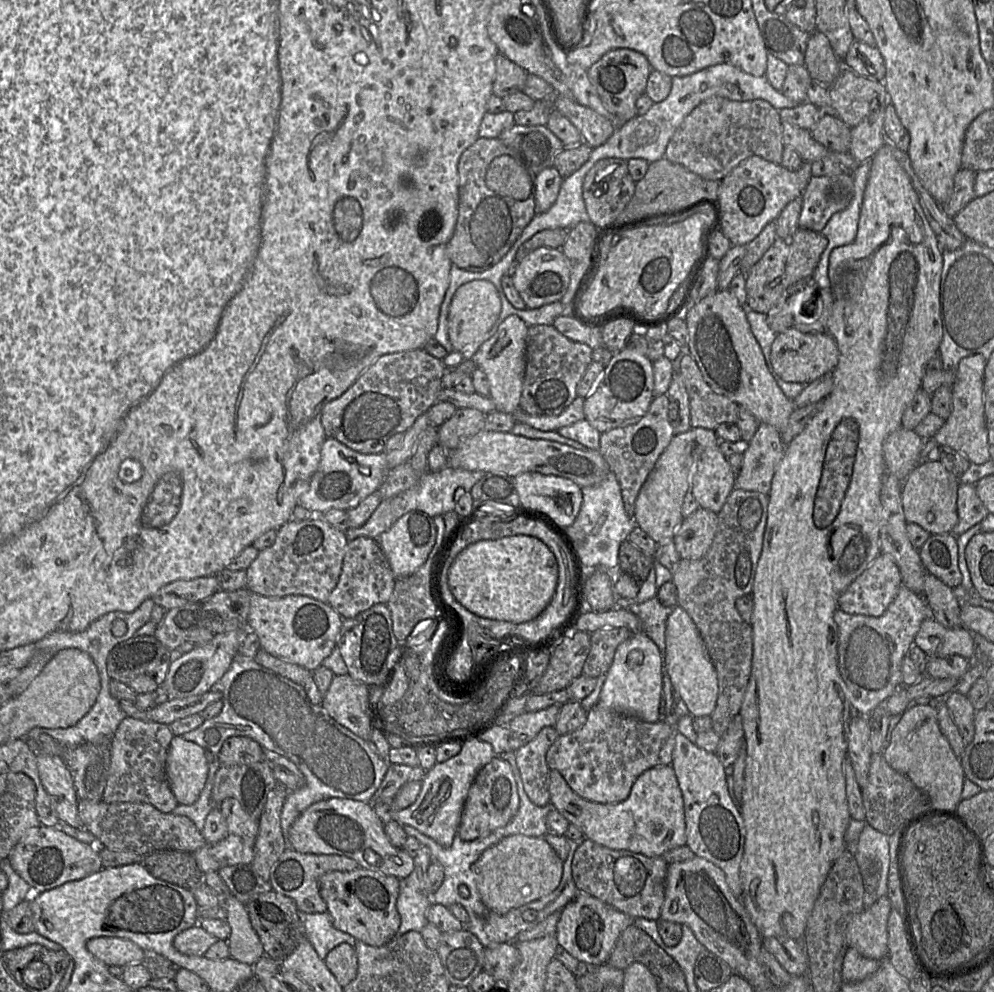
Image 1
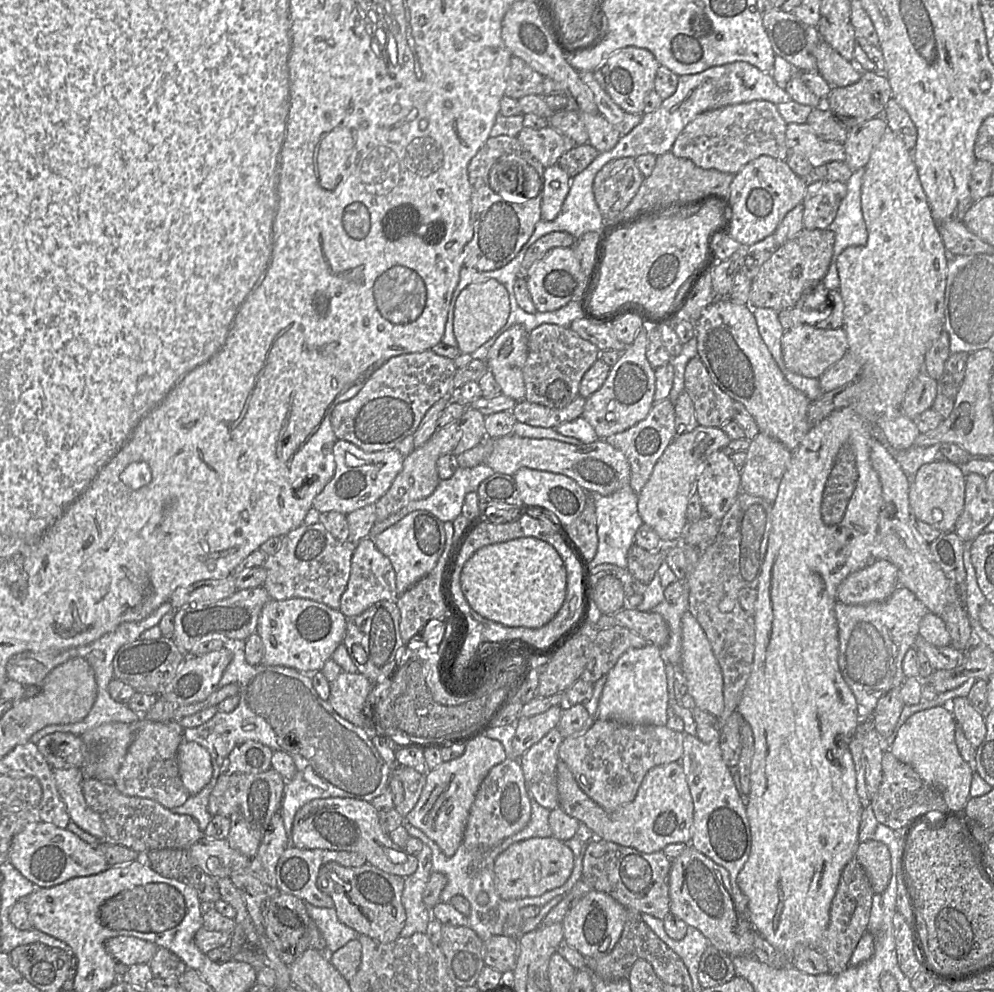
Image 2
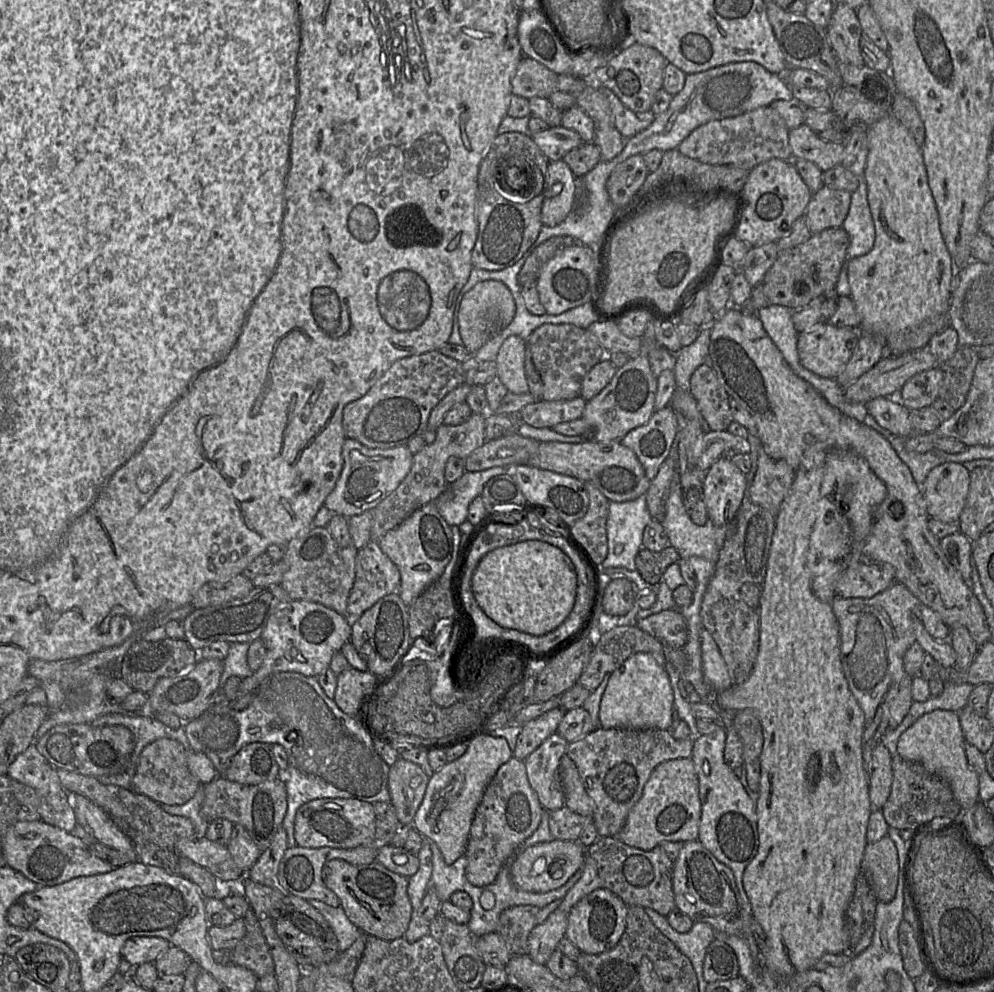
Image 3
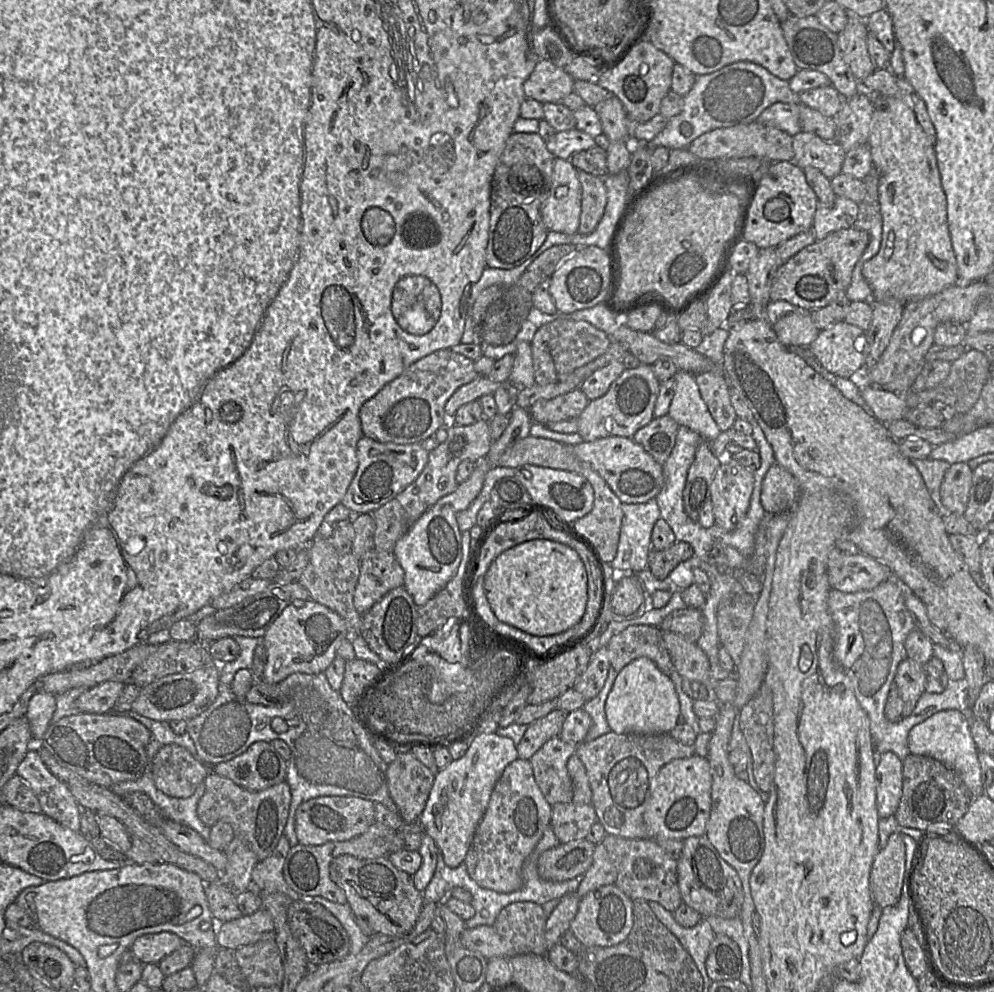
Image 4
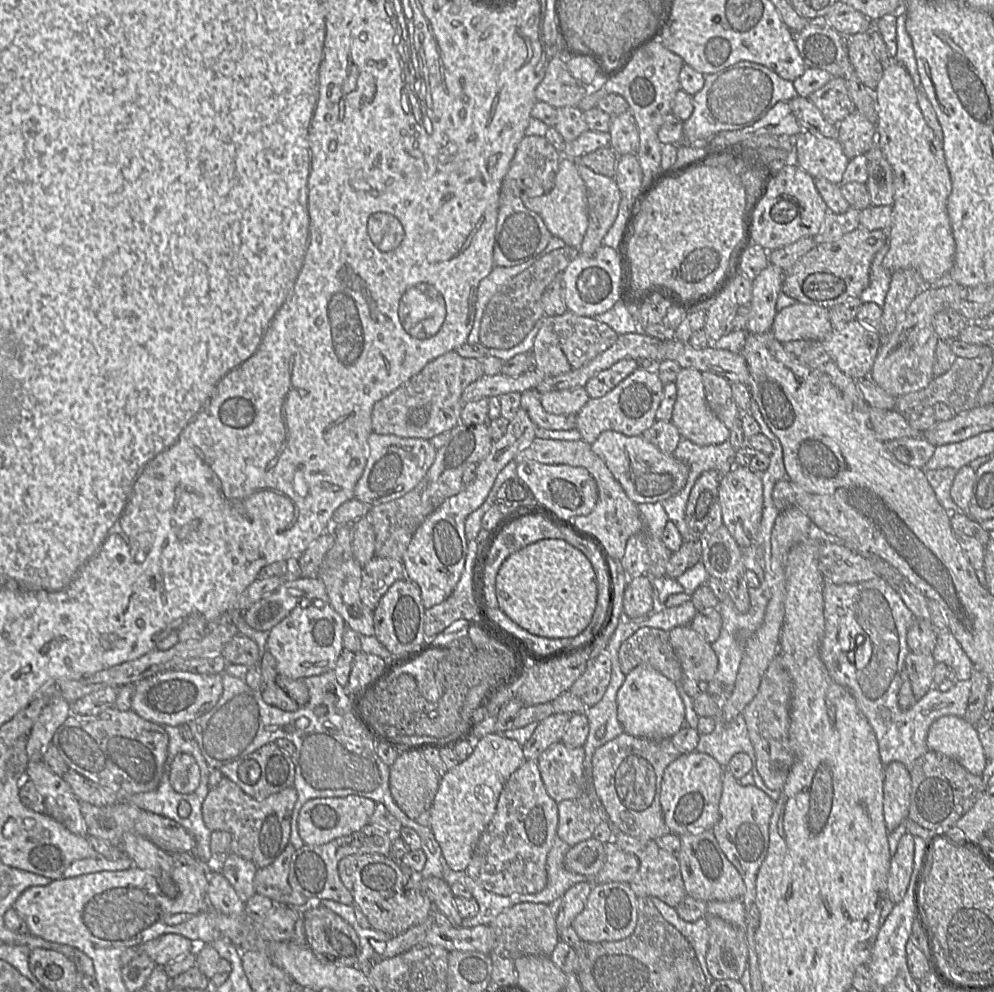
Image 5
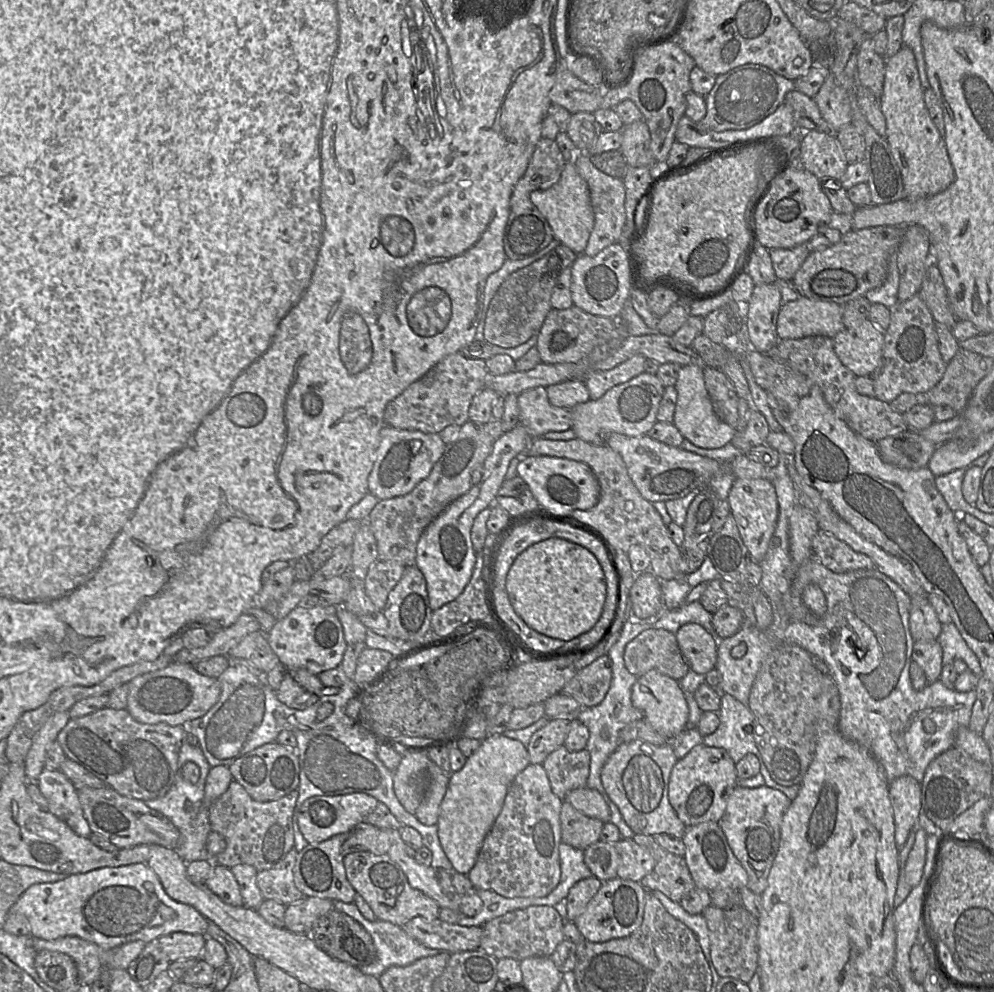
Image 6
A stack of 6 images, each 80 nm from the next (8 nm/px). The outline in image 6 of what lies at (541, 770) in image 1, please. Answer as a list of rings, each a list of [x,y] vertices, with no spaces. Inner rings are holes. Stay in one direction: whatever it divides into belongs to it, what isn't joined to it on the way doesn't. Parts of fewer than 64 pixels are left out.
[[[563,745],[547,756],[542,764],[552,792],[562,801],[575,789],[584,788],[590,772],[587,749],[570,752]]]

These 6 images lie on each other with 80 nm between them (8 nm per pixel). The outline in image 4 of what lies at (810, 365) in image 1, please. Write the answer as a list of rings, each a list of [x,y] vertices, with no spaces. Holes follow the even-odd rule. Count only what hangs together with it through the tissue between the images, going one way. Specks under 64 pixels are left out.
[[[843,321],[820,330],[808,348],[828,372],[860,381],[865,344],[865,330]]]

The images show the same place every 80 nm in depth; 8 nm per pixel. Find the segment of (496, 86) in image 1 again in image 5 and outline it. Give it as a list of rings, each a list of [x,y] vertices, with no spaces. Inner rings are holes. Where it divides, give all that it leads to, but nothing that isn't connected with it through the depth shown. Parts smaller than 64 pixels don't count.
[[[566,56],[548,58],[545,75],[535,90],[537,101],[545,102],[554,108],[577,107],[590,87],[573,77],[566,66]]]

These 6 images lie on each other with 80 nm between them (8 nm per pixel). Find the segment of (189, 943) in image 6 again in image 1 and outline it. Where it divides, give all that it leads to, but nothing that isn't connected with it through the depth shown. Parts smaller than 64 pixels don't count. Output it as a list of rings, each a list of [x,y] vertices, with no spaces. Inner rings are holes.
[[[96,937],[87,941],[87,950],[107,966],[125,967],[142,963],[147,953],[134,942],[117,937]]]

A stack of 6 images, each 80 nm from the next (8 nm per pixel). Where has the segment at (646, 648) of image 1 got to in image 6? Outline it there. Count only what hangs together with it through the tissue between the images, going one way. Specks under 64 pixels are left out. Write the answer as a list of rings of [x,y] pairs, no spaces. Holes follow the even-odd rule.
[[[656,670],[637,678],[632,687],[631,701],[653,729],[668,739],[674,738],[688,726],[688,705],[678,681]]]

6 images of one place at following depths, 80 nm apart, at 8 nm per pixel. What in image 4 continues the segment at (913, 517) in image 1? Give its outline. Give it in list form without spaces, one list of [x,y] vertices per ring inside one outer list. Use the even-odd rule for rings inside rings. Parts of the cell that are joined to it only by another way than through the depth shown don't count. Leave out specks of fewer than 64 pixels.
[[[967,463],[951,464],[940,486],[940,502],[945,513],[963,515],[969,501],[973,471]]]

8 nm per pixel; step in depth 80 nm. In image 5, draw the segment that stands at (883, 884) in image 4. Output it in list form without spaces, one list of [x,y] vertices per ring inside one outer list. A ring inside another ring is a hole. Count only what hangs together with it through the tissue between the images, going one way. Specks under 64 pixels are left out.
[[[910,833],[903,835],[890,860],[888,897],[895,904],[901,902],[907,892],[914,867],[915,840]]]

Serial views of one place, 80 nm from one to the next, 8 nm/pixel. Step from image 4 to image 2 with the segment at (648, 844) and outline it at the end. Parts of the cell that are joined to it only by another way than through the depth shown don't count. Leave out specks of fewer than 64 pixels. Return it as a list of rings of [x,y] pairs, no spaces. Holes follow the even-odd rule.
[[[594,838],[586,845],[581,880],[598,892],[610,895],[627,911],[663,920],[670,913],[669,874],[672,861],[663,851],[642,853],[636,849]]]

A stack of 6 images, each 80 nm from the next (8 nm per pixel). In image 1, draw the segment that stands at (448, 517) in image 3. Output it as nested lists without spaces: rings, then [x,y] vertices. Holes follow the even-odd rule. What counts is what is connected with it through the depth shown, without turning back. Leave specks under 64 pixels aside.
[[[446,467],[438,472],[428,471],[420,476],[418,483],[412,488],[394,497],[382,500],[364,525],[358,528],[349,528],[345,532],[345,536],[348,542],[360,536],[376,539],[409,511],[422,511],[430,517],[437,515],[443,516],[447,512],[454,511],[454,493],[456,489],[463,488],[466,492],[470,492],[474,484],[485,474],[486,472],[479,470],[468,471],[464,469],[453,469],[451,467]]]

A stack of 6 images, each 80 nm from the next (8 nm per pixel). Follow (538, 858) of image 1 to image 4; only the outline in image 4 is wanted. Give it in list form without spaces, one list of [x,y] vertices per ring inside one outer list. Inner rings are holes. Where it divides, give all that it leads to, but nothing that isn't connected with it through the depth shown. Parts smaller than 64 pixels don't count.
[[[583,840],[560,843],[538,859],[538,874],[547,881],[562,882],[584,875],[593,862],[596,845]]]

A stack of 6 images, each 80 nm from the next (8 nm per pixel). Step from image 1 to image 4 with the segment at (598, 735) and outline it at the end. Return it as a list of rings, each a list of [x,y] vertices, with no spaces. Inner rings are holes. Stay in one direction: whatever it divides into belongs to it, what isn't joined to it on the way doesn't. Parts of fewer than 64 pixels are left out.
[[[610,731],[592,741],[579,743],[575,755],[585,766],[592,791],[592,806],[606,834],[626,839],[647,838],[643,816],[659,770],[673,759],[687,758],[694,753],[694,746],[682,744],[669,733],[623,734]]]

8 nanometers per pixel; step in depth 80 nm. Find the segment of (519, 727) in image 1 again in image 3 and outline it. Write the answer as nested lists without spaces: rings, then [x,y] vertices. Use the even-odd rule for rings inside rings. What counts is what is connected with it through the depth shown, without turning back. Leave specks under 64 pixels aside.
[[[557,707],[522,725],[513,756],[524,761],[548,737],[557,732],[566,711],[568,710]]]

